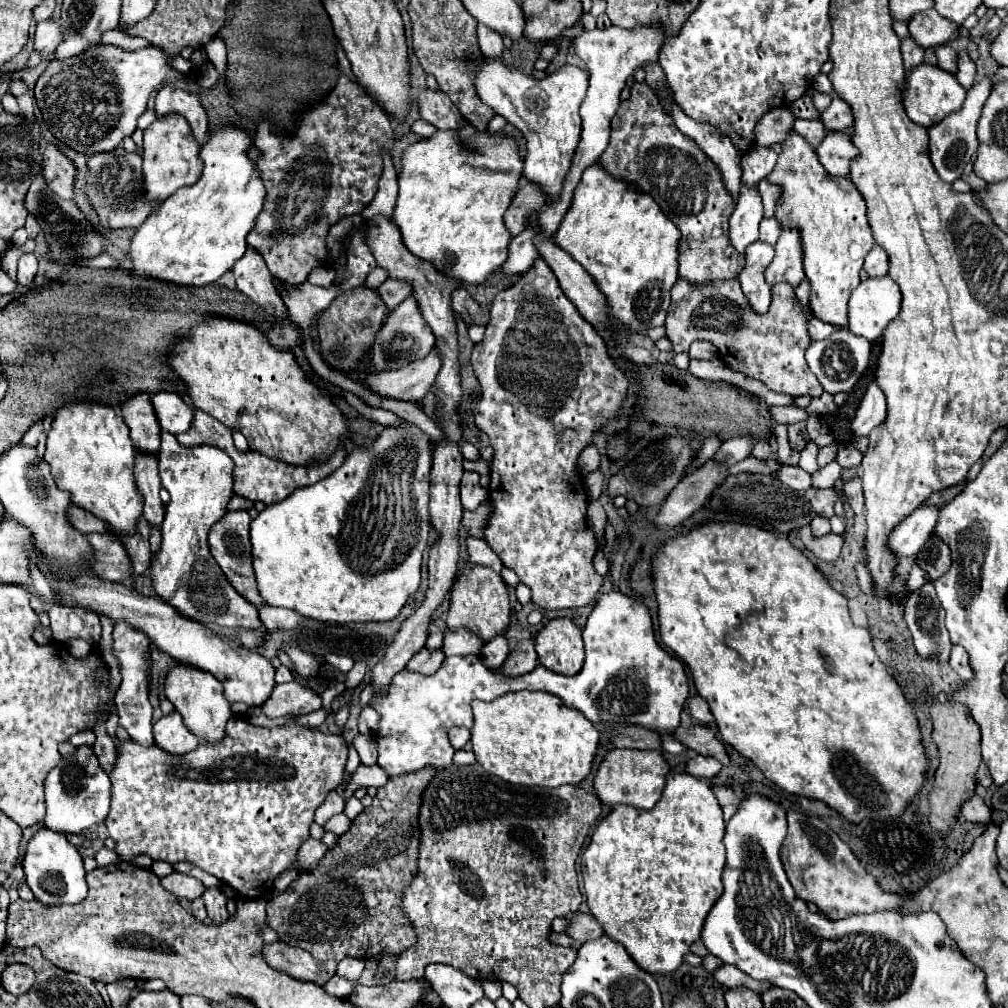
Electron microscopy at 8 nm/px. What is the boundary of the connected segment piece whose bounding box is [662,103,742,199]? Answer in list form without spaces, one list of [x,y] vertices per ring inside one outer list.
[[[678,103],[674,107],[666,107],[666,105],[662,105],[662,107],[668,111],[668,115],[674,117],[676,127],[684,135],[692,137],[702,147],[702,151],[720,167],[726,189],[736,199],[738,191],[740,191],[742,169],[740,169],[740,153],[734,147],[734,143],[730,143],[730,139],[726,139],[726,135],[722,135],[716,127],[710,127],[710,125],[698,123],[696,119],[690,119],[690,115],[686,115],[682,111],[682,107],[678,107]]]

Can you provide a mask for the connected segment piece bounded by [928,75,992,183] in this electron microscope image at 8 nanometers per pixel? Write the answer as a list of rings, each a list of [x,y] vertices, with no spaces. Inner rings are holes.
[[[988,75],[980,77],[968,91],[966,91],[966,101],[962,105],[962,109],[946,115],[940,123],[932,125],[928,129],[928,135],[930,135],[930,159],[940,175],[940,179],[944,179],[946,183],[952,183],[956,181],[966,163],[972,161],[972,155],[976,153],[978,149],[978,137],[976,137],[976,127],[978,127],[978,119],[980,119],[980,113],[982,113],[982,107],[984,107],[984,101],[988,99],[990,95],[990,89],[992,89],[992,79]]]

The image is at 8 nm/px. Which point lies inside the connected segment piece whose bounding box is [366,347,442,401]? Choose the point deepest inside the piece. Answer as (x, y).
(410, 383)

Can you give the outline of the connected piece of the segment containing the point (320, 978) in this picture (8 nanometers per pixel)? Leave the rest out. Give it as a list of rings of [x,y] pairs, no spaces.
[[[282,941],[264,945],[264,959],[266,963],[270,963],[270,967],[312,983],[330,981],[336,975],[338,967],[338,963],[318,963],[308,951],[302,951],[300,947],[290,947]]]

